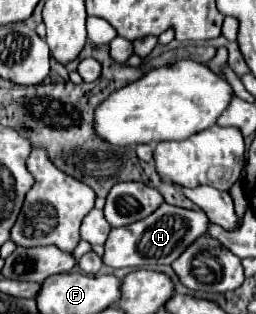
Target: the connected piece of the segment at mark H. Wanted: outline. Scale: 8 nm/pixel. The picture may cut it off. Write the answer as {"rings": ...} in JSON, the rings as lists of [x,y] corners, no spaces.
{"rings":[[[161,204],[153,214],[147,218],[133,222],[129,226],[113,228],[107,242],[105,242],[105,254],[103,264],[111,268],[141,268],[141,266],[163,266],[177,260],[183,250],[195,242],[199,236],[207,234],[209,220],[205,218],[205,212],[201,210],[185,210],[171,204]]]}

